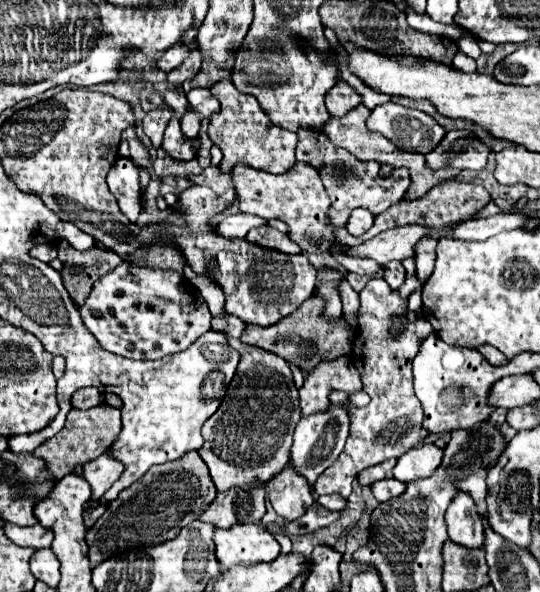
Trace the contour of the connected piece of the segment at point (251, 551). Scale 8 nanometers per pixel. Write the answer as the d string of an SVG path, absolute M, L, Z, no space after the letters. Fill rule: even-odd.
M235 524L231 530L215 530L217 560L223 570L237 564L273 562L281 548L261 524Z

